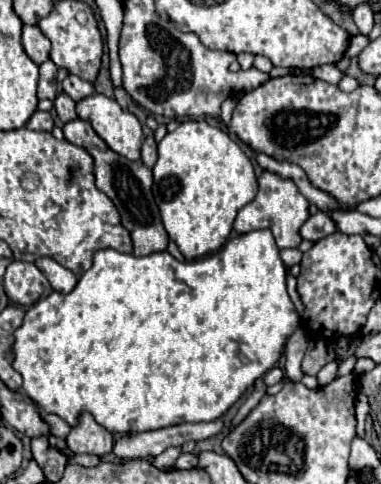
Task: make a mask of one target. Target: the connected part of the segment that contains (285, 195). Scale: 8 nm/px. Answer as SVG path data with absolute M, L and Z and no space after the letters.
M265 170L259 176L259 192L257 192L255 200L251 200L247 206L243 206L239 210L233 228L239 234L269 228L273 232L275 242L277 242L279 248L297 248L301 244L301 240L303 240L299 236L299 228L303 226L303 222L307 218L309 218L309 200L297 190L293 180L281 178L279 174L273 174L273 172Z

